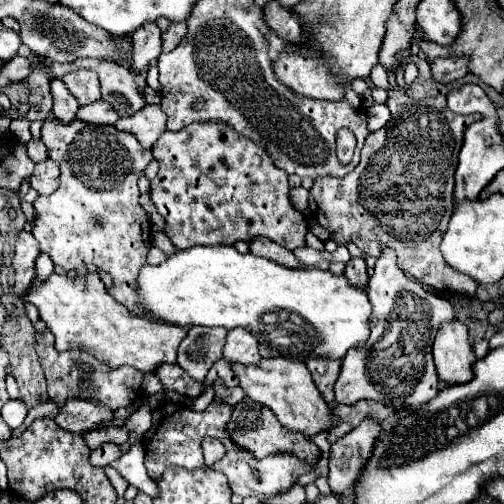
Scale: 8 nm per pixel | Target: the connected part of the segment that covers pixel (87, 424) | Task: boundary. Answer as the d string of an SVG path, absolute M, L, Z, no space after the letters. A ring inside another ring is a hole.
M69 400L63 408L59 408L59 414L55 418L55 422L69 430L69 432L77 432L83 434L85 430L93 430L105 422L113 420L113 410L103 408L103 406L95 406L87 400Z

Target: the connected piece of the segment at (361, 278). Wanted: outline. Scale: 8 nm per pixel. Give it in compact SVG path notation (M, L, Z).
M351 258L351 260L347 262L345 276L347 276L347 280L349 280L351 284L355 284L355 286L367 286L369 276L367 276L367 264L365 264L365 260L363 260L363 258Z

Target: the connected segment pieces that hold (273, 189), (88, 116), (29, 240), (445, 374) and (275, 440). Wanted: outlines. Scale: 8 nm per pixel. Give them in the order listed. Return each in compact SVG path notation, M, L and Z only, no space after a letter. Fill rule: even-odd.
M195 122L179 132L163 132L153 144L153 156L159 162L159 174L151 180L151 200L157 212L165 218L165 234L179 248L207 244L235 244L253 236L265 236L285 246L287 250L305 246L307 222L301 212L291 206L287 174L279 170L263 148L253 140L239 136L223 122Z
M101 98L95 100L95 104L81 106L77 112L77 118L89 124L115 124L119 120L119 114L111 108L111 104L103 102Z
M21 232L17 238L17 246L15 246L15 258L13 258L13 266L15 266L15 292L19 296L23 296L25 288L29 286L31 278L35 276L35 260L41 254L39 242L35 240L35 236L31 232Z
M461 320L441 324L433 342L433 358L443 384L461 384L473 378L471 366L477 358L469 344L467 326Z
M243 398L235 408L233 408L233 416L229 420L229 436L235 444L247 448L249 452L253 452L257 458L263 458L263 456L269 456L273 452L291 452L299 458L305 458L309 464L315 464L317 458L319 458L319 448L315 444L311 444L307 440L307 436L299 434L299 432L291 432L289 428L283 428L277 420L277 416L267 408L267 406L261 406L257 402L253 402L251 398Z

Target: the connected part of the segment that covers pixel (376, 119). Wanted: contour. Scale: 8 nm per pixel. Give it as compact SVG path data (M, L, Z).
M371 104L369 108L367 108L367 128L371 130L371 132L375 132L375 130L379 130L381 126L385 126L387 124L387 120L389 120L389 108L385 106L385 104Z

